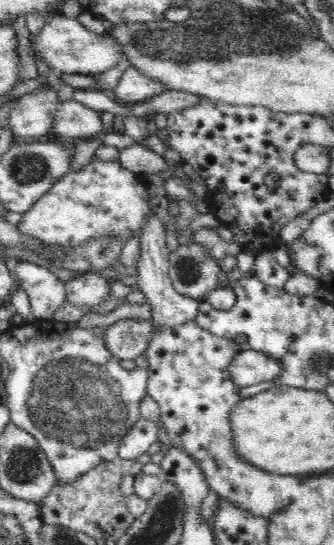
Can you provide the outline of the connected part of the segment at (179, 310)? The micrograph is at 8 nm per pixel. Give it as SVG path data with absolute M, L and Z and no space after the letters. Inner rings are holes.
M153 216L148 218L145 225L142 226L142 231L138 237L140 245L139 265L139 289L145 293L147 303L151 303L153 307L153 327L155 329L161 327L178 327L191 321L197 317L198 307L201 301L192 300L188 296L180 295L172 285L169 275L170 261L167 243L165 242L166 227L159 217Z

